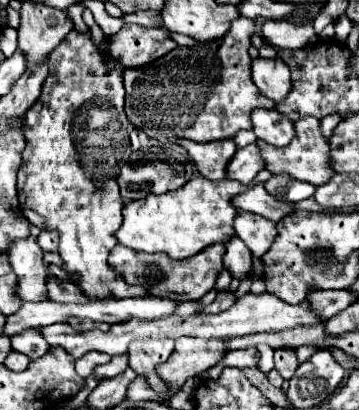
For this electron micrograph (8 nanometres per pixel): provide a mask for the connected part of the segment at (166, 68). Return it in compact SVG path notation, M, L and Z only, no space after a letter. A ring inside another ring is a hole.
M238 17L236 21L232 21L230 25L230 31L224 35L224 41L214 41L212 45L194 45L194 47L176 47L172 49L168 55L152 61L152 63L146 63L144 67L140 69L126 69L124 71L124 87L126 87L126 117L128 121L134 125L134 129L138 133L144 133L148 135L150 139L156 139L156 141L178 141L178 139L190 139L190 141L216 141L216 139L232 139L240 129L252 129L252 121L250 121L250 113L252 109L256 107L266 107L266 109L272 109L274 107L274 101L272 99L266 99L264 95L258 93L256 85L252 83L252 57L250 57L250 47L252 47L252 35L256 33L256 21L254 19L244 19L244 17Z

